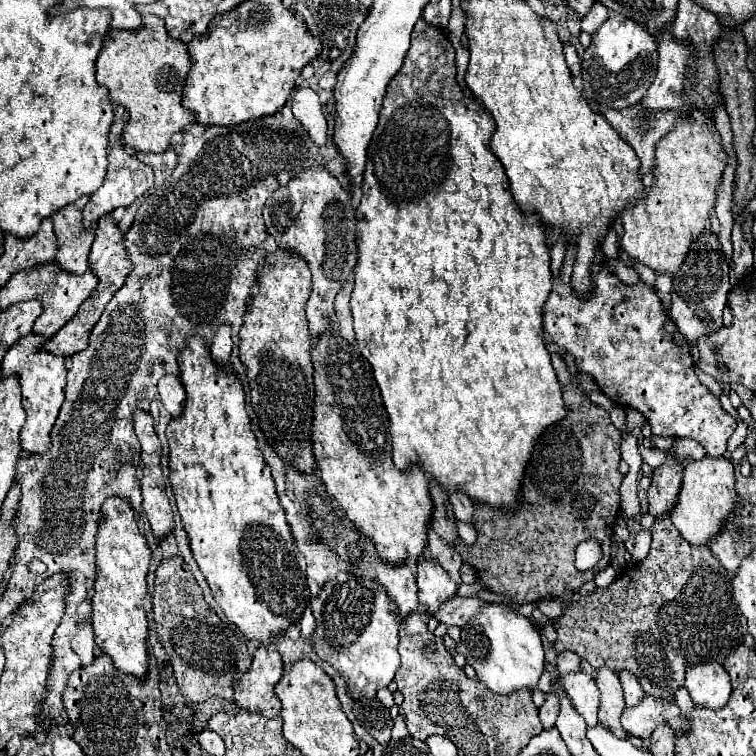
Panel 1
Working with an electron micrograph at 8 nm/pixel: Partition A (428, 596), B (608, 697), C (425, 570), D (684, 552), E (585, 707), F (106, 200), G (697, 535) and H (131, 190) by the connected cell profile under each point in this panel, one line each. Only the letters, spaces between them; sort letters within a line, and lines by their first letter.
A C
B
D
E
F H
G

